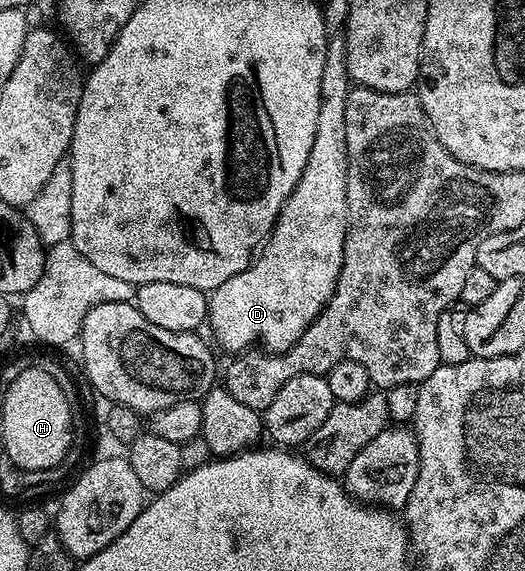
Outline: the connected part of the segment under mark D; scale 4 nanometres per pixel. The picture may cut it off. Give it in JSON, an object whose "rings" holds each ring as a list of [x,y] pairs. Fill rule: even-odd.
{"rings":[[[335,33],[327,40],[325,69],[321,72],[321,105],[317,113],[317,133],[313,133],[313,149],[309,149],[309,161],[301,179],[289,193],[285,205],[275,222],[275,228],[265,240],[258,257],[237,277],[229,277],[225,285],[210,292],[207,301],[207,323],[215,339],[230,353],[242,353],[258,345],[268,353],[288,351],[309,329],[309,325],[325,309],[331,300],[337,277],[343,264],[343,238],[347,232],[347,150],[345,149],[345,101],[352,89],[347,75],[345,53],[347,43],[342,34]]]}

